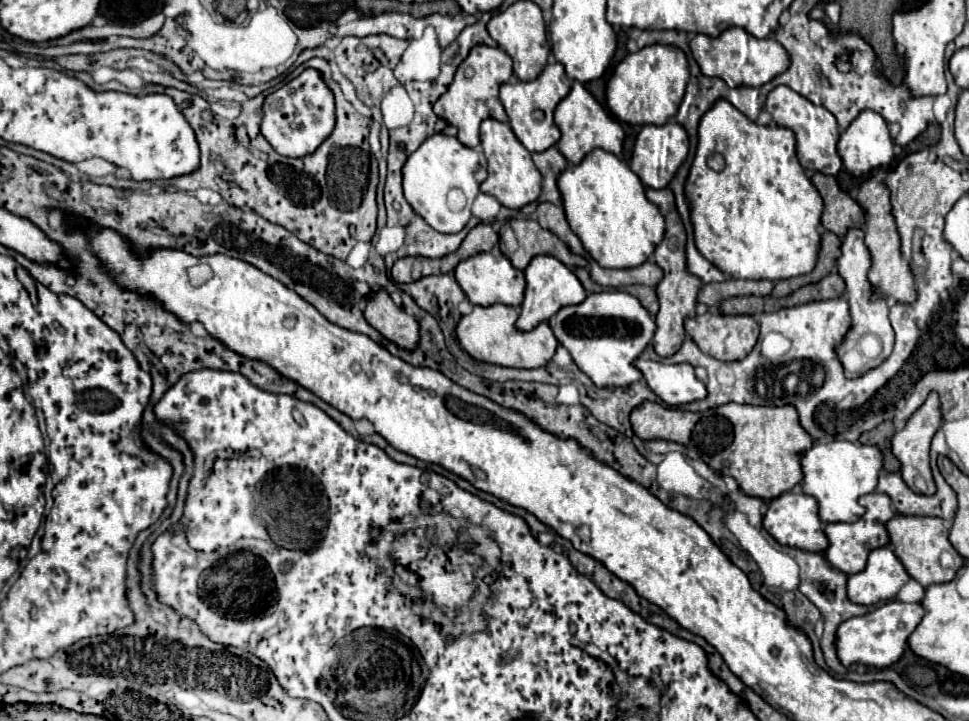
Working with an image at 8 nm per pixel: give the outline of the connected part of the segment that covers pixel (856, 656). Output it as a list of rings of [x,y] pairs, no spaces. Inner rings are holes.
[[[889,601],[867,615],[851,617],[851,619],[843,621],[837,629],[837,655],[839,655],[841,663],[845,667],[851,667],[855,663],[863,663],[863,665],[877,667],[877,669],[891,667],[903,655],[903,651],[907,647],[907,639],[917,629],[923,615],[925,615],[925,611],[923,611],[921,603]]]

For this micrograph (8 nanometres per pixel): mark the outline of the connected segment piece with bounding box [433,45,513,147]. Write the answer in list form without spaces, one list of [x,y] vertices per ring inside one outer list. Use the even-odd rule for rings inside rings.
[[[477,45],[471,49],[469,57],[459,65],[453,83],[449,89],[439,97],[439,101],[433,105],[435,113],[443,117],[447,123],[455,125],[459,129],[457,139],[467,145],[467,147],[477,147],[479,145],[479,125],[483,119],[497,119],[497,121],[507,121],[505,109],[499,101],[499,87],[501,83],[507,83],[509,77],[513,75],[511,69],[511,57],[501,49],[501,47],[487,47],[487,45]],[[471,67],[475,73],[473,77],[465,75],[465,69]]]

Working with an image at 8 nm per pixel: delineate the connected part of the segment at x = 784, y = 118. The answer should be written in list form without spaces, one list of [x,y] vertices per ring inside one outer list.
[[[779,85],[767,95],[765,109],[771,113],[775,124],[787,127],[795,133],[795,137],[797,137],[797,157],[799,157],[799,163],[805,169],[819,171],[819,173],[831,175],[831,177],[839,175],[839,171],[843,167],[843,161],[839,159],[839,151],[837,151],[837,141],[839,141],[837,129],[839,127],[837,127],[837,119],[825,107],[814,105],[809,99],[795,93],[787,85]]]

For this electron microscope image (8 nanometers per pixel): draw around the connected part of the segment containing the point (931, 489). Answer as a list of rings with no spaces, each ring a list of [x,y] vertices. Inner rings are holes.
[[[929,393],[927,401],[913,413],[913,417],[907,421],[907,425],[905,425],[901,431],[897,431],[897,433],[893,435],[893,439],[891,439],[893,455],[895,455],[895,457],[901,461],[901,465],[903,465],[903,467],[901,467],[901,471],[903,471],[903,473],[901,473],[901,475],[903,475],[903,481],[907,483],[909,489],[917,491],[913,479],[915,479],[915,475],[921,475],[921,477],[925,479],[925,483],[927,483],[925,495],[933,495],[933,493],[937,491],[935,481],[933,481],[933,475],[931,475],[931,465],[929,465],[929,447],[931,447],[931,439],[933,439],[933,435],[937,433],[937,429],[941,427],[941,423],[943,423],[943,417],[941,417],[939,395],[937,395],[937,393]]]

